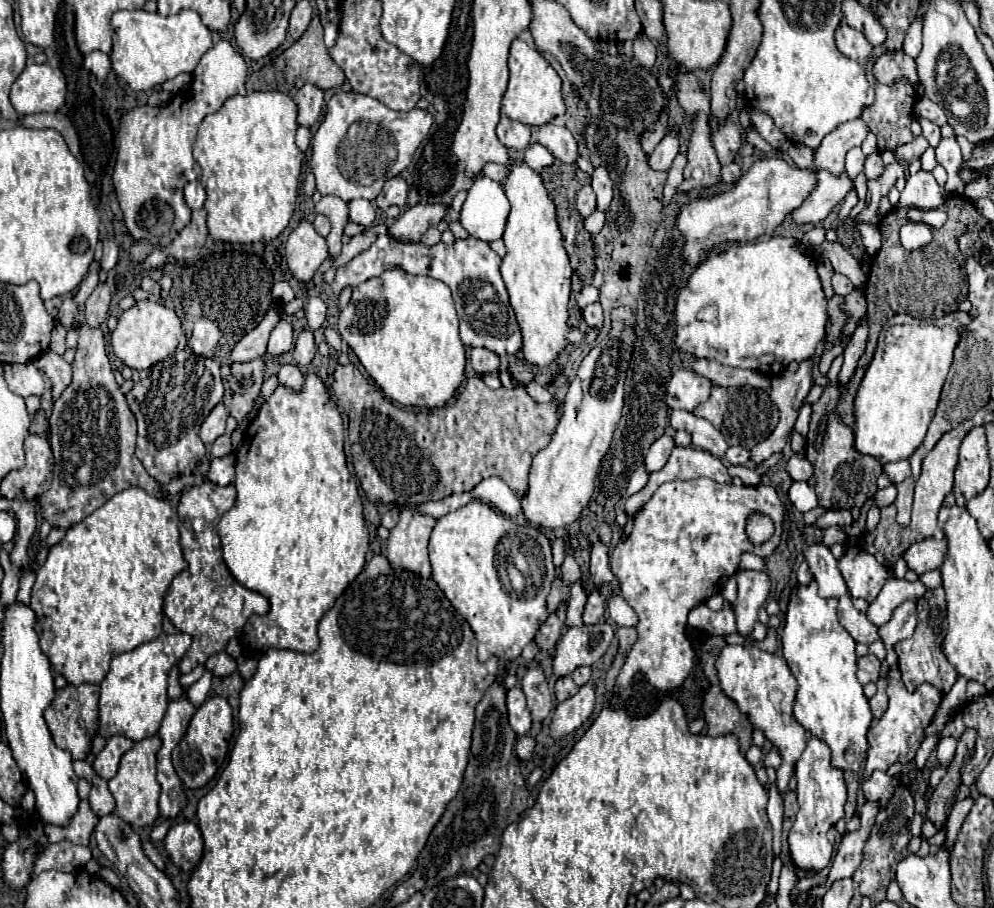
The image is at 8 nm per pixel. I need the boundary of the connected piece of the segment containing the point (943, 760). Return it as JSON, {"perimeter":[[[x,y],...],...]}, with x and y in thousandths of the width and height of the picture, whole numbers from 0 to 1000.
{"perimeter":[[[951,812],[945,820],[943,820],[943,843],[947,845],[953,845],[959,836],[959,829],[961,829],[961,823],[963,823],[963,816],[959,812]]]}

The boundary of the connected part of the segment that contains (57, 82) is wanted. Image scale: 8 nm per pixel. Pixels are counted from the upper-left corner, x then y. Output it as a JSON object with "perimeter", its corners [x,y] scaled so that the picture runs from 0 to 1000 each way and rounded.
{"perimeter":[[[27,72],[11,94],[9,111],[19,127],[53,124],[65,113],[67,94],[59,76],[43,72]]]}

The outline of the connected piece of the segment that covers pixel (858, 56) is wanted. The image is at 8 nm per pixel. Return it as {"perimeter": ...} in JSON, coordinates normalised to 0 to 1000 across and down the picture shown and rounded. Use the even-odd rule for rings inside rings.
{"perimeter":[[[846,28],[840,36],[842,43],[842,52],[848,61],[864,67],[864,72],[870,72],[876,65],[878,58],[878,50],[868,41],[868,36],[856,32],[854,28]]]}

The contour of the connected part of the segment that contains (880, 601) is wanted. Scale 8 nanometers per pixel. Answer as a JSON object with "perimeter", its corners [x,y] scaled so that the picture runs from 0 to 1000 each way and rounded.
{"perimeter":[[[892,638],[888,649],[884,651],[884,655],[880,657],[880,662],[874,666],[872,671],[872,682],[886,691],[888,686],[892,686],[900,673],[900,669],[904,669],[908,662],[912,660],[921,660],[925,662],[931,653],[931,644],[927,640],[921,640],[921,642],[914,642],[910,638]]]}

